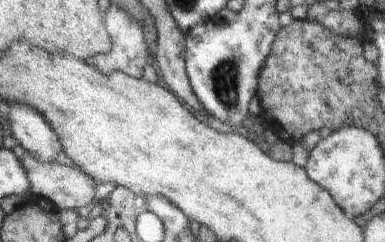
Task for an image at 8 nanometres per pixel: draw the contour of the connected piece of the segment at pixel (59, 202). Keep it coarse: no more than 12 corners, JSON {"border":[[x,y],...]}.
{"border":[[24,151],[33,197],[60,209],[93,204],[98,184],[76,164],[44,163]]}

